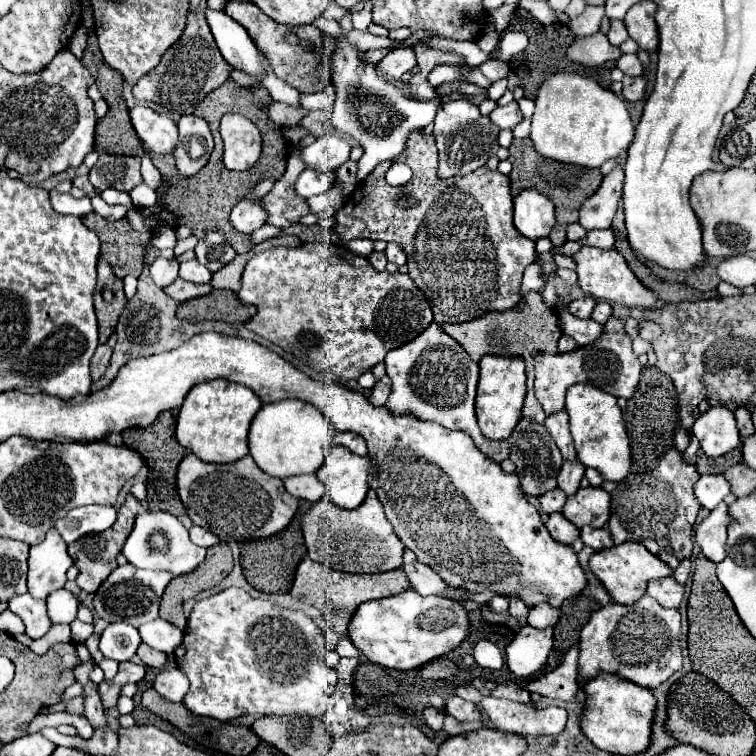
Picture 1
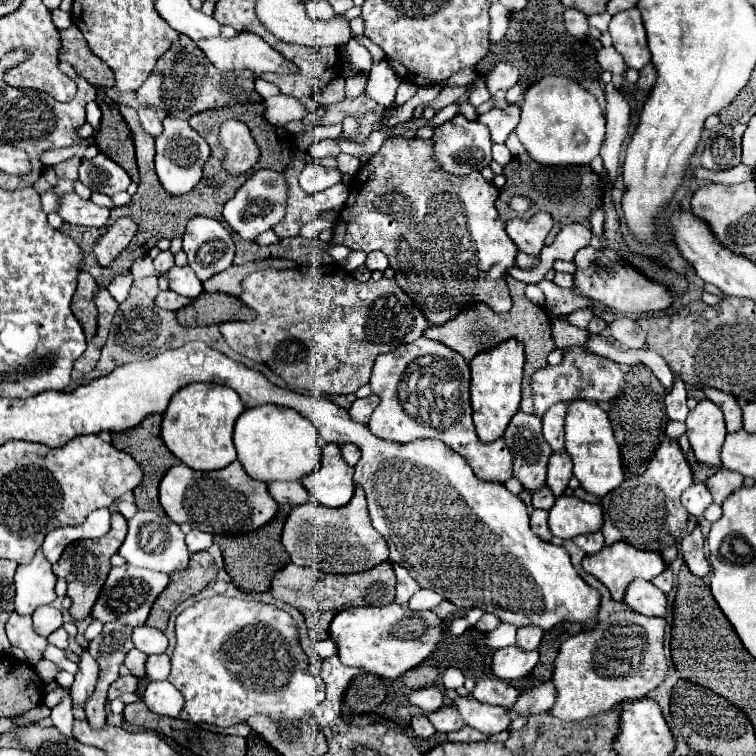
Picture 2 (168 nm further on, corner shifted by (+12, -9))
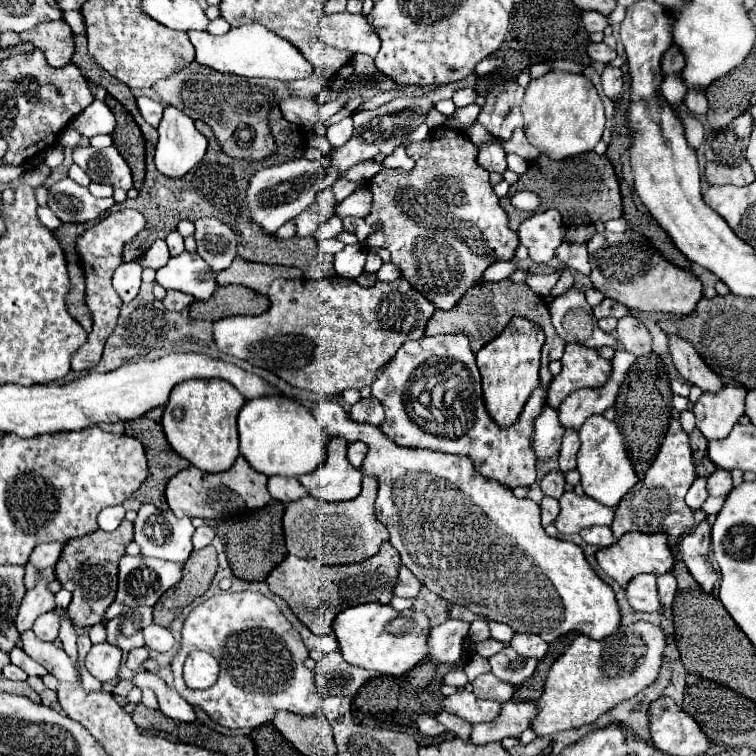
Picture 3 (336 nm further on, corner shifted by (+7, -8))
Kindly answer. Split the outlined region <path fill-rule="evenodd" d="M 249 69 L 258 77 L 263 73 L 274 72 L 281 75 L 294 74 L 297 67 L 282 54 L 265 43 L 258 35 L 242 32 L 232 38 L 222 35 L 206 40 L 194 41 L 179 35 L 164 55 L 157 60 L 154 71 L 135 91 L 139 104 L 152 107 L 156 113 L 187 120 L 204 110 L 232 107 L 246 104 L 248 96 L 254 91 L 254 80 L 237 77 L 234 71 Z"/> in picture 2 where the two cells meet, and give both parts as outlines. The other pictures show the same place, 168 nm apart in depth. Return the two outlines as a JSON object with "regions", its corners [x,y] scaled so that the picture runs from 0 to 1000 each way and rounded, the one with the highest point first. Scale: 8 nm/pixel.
{"regions":[[[[320,42],[307,50],[294,49],[294,46],[272,53],[258,54],[261,63],[265,63],[275,81],[280,82],[294,94],[316,94],[329,91],[341,102],[348,97],[362,95],[372,99],[389,98],[393,89],[384,79],[377,79],[373,71],[362,66],[357,58],[351,57],[341,46],[329,42]]],[[[237,46],[233,57],[208,79],[204,94],[179,120],[179,130],[184,138],[205,144],[214,156],[225,153],[249,160],[270,146],[325,138],[336,118],[336,106],[313,102],[310,94],[291,93],[275,81],[254,50]]]]}

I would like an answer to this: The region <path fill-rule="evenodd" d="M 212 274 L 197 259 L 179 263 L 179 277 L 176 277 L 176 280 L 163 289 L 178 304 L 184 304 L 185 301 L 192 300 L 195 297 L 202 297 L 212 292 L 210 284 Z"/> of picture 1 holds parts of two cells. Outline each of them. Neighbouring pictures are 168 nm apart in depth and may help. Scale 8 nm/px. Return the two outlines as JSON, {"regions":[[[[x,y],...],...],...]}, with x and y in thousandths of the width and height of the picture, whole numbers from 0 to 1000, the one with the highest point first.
{"regions":[[[[261,343],[237,348],[237,366],[243,372],[259,374],[259,376],[278,376],[280,370],[280,362],[278,357]]],[[[233,366],[233,370],[216,382],[235,402],[243,402],[245,398],[254,397],[258,393],[267,393],[280,386],[279,376],[259,376],[243,372],[239,366]]]]}

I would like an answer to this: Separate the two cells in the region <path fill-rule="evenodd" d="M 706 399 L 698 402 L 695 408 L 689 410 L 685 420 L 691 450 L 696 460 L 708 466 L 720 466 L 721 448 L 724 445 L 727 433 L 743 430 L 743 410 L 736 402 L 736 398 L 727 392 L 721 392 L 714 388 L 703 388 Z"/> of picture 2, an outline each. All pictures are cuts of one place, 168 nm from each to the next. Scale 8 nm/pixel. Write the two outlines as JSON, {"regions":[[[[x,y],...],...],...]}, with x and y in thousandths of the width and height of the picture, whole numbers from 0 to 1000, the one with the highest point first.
{"regions":[[[[930,513],[930,519],[934,528],[944,532],[956,546],[962,573],[983,569],[983,542],[971,524],[944,513]]],[[[935,528],[911,542],[906,556],[914,595],[921,608],[937,616],[952,616],[954,593],[962,577],[958,549],[952,540]]]]}

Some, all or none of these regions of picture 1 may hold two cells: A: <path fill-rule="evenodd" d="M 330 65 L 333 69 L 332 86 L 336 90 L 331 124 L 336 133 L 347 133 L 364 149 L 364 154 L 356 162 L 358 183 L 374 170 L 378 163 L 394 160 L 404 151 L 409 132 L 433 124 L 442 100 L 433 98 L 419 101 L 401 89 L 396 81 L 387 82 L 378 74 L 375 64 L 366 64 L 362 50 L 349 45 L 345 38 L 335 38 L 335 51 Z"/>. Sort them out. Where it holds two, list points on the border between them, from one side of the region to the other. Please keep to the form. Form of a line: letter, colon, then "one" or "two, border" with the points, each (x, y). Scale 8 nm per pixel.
A: one

